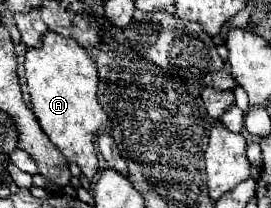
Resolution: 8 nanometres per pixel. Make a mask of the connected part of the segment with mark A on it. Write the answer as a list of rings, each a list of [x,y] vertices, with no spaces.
[[[49,30],[43,34],[41,48],[27,50],[25,78],[39,126],[49,136],[49,140],[61,150],[61,154],[69,162],[75,162],[83,170],[83,174],[91,180],[97,172],[95,132],[105,128],[107,124],[107,114],[97,102],[95,60],[73,38],[65,38]]]

